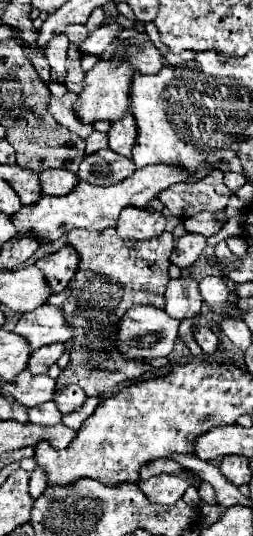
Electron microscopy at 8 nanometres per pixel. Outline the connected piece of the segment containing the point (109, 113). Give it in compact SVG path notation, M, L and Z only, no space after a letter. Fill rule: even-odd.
M134 39L118 41L116 53L112 59L98 61L84 79L84 91L78 95L78 103L74 105L78 117L84 123L94 123L98 119L106 121L118 121L124 117L124 113L132 113L128 109L128 89L132 85L132 73L144 73L144 75L156 75L162 67L172 67L166 63L166 59L160 55L160 51L154 47L152 41L138 43Z

